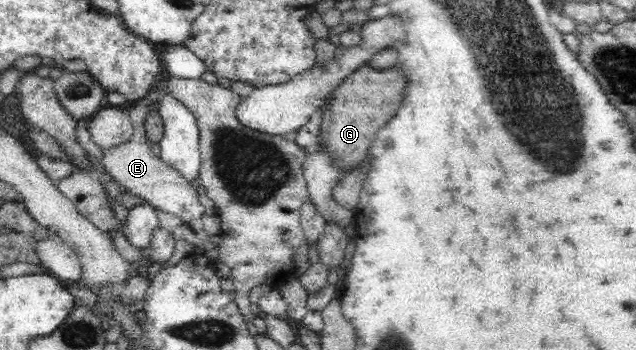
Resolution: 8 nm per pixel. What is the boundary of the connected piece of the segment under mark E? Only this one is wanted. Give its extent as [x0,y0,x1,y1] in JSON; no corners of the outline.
[102,80,207,225]

